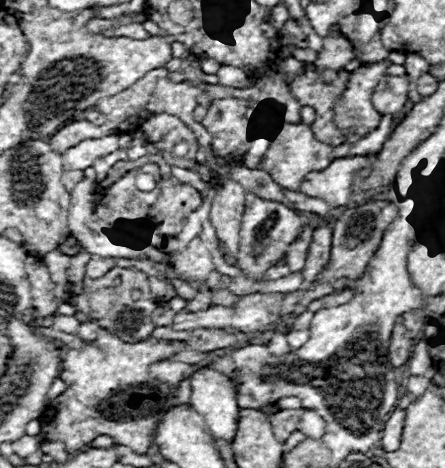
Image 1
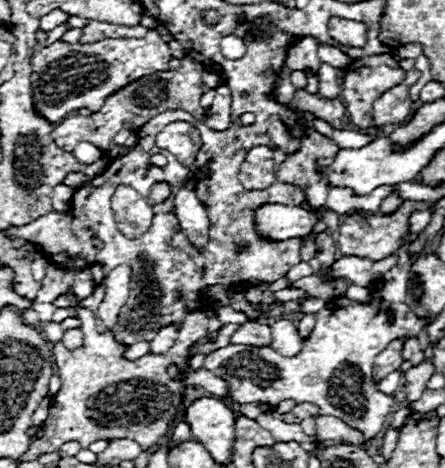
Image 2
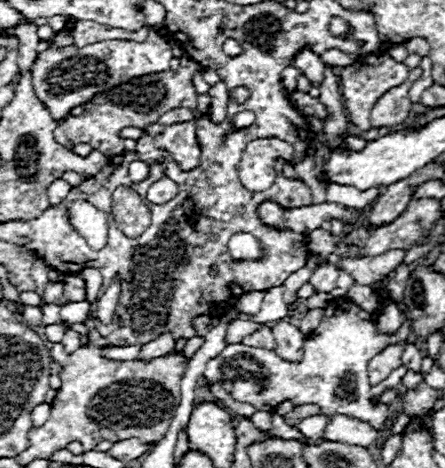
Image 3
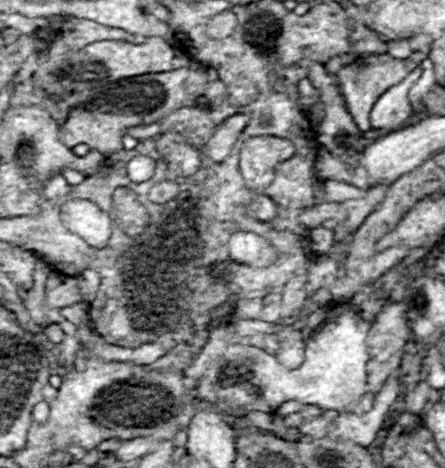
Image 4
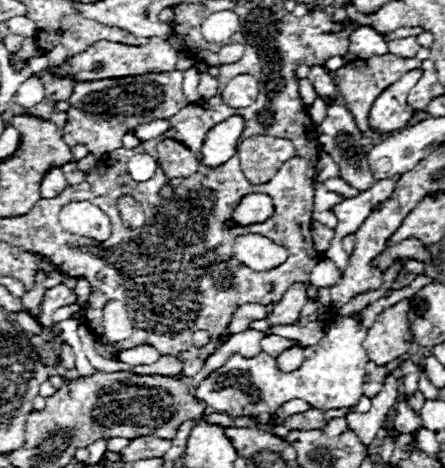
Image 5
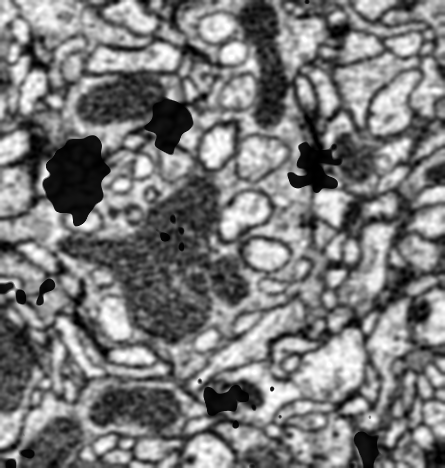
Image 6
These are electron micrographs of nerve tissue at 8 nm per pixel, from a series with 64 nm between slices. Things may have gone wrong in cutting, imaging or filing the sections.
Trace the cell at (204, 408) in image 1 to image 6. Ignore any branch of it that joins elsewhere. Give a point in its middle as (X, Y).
(206, 457)

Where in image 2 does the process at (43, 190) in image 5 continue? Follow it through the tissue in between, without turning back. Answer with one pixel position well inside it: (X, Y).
(61, 194)

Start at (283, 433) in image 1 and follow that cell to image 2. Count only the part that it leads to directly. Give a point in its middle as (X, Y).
(301, 411)

